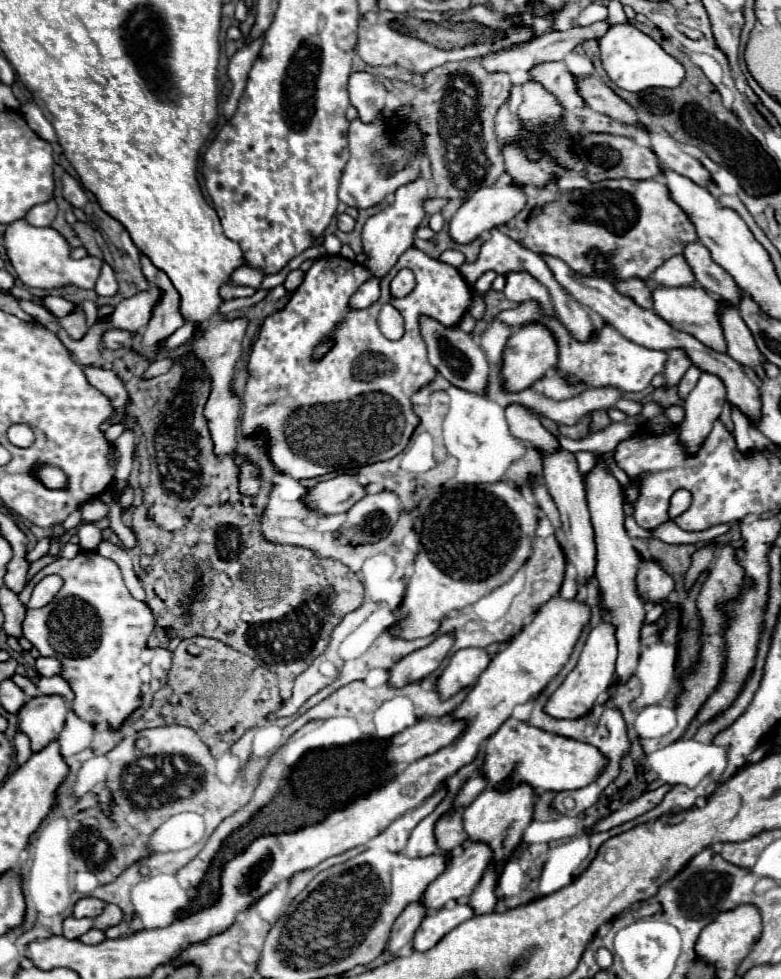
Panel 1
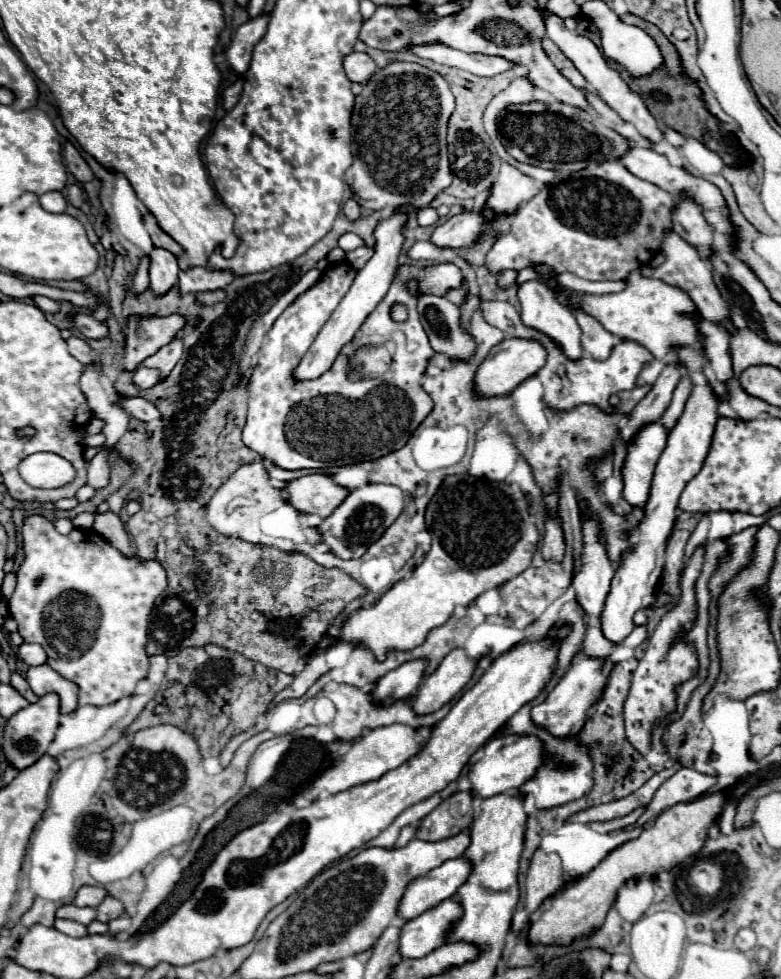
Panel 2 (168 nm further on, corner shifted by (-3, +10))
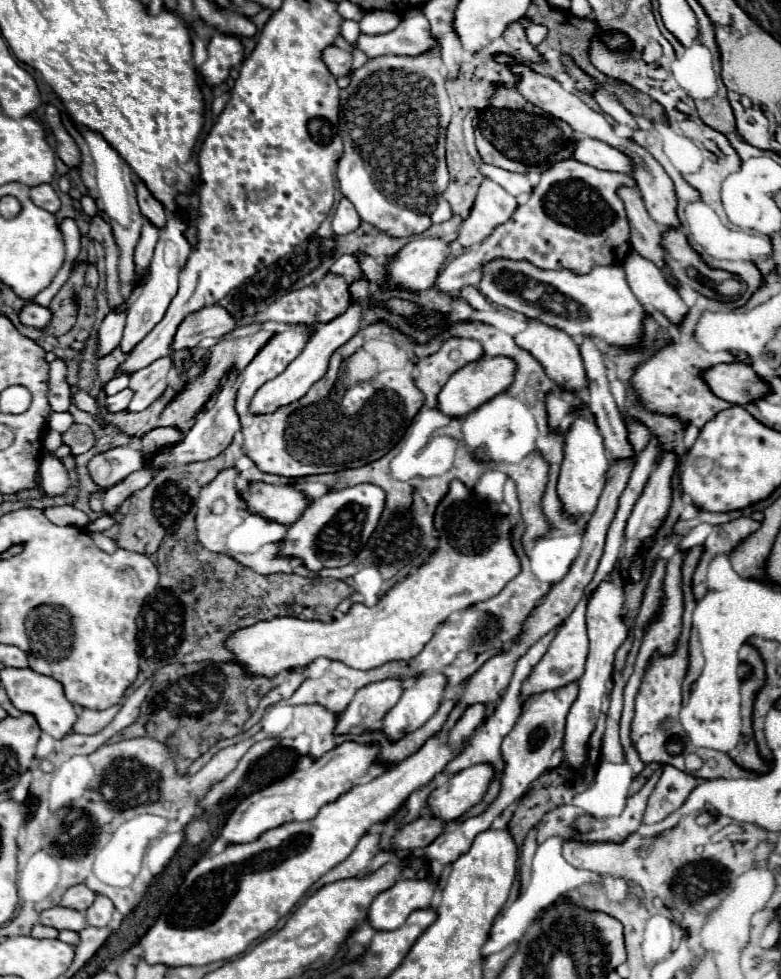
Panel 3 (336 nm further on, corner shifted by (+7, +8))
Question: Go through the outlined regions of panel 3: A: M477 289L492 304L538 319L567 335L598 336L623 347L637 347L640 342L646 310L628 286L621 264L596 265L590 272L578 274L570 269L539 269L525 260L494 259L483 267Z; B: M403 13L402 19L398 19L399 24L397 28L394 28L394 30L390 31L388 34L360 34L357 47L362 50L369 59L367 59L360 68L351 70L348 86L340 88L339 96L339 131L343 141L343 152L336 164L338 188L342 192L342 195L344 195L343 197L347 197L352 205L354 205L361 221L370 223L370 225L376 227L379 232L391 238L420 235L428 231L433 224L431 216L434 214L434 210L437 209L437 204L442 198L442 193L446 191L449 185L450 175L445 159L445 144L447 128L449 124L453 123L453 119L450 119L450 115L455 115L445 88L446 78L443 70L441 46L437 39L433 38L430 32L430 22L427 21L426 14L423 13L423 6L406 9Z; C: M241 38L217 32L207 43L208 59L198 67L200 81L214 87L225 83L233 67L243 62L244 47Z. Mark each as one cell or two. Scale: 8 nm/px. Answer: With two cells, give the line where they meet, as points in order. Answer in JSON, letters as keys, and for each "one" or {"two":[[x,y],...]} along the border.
{"A":"one","B":{"two":[[436,39],[433,46],[420,54],[386,54],[369,58]]},"C":"one"}

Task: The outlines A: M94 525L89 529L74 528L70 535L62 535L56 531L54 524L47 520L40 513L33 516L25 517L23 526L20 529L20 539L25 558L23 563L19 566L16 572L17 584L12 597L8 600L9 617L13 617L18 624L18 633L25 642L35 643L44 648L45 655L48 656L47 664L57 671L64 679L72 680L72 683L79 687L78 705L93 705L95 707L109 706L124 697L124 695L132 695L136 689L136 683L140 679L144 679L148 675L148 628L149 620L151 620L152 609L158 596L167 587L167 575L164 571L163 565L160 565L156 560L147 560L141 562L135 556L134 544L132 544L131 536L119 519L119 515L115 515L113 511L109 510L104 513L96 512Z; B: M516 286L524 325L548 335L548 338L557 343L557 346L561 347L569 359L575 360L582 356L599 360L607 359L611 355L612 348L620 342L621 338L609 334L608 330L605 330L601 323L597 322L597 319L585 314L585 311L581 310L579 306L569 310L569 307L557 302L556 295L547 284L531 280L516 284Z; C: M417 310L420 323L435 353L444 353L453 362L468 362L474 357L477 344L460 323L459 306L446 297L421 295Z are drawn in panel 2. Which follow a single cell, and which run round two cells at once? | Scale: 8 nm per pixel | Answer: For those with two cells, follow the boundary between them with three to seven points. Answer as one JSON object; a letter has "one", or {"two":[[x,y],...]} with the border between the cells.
{"A":{"two":[[91,528],[105,538],[123,556],[135,557]]},"B":{"two":[[573,310],[575,321],[580,330],[580,346],[583,355]]},"C":"one"}

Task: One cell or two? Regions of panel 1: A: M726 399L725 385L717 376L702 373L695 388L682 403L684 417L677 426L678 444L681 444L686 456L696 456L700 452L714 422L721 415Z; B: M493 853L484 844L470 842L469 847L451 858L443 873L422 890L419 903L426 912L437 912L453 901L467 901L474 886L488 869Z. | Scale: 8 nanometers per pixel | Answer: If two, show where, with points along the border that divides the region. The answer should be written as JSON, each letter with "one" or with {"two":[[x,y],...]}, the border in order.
{"A":"one","B":"one"}

